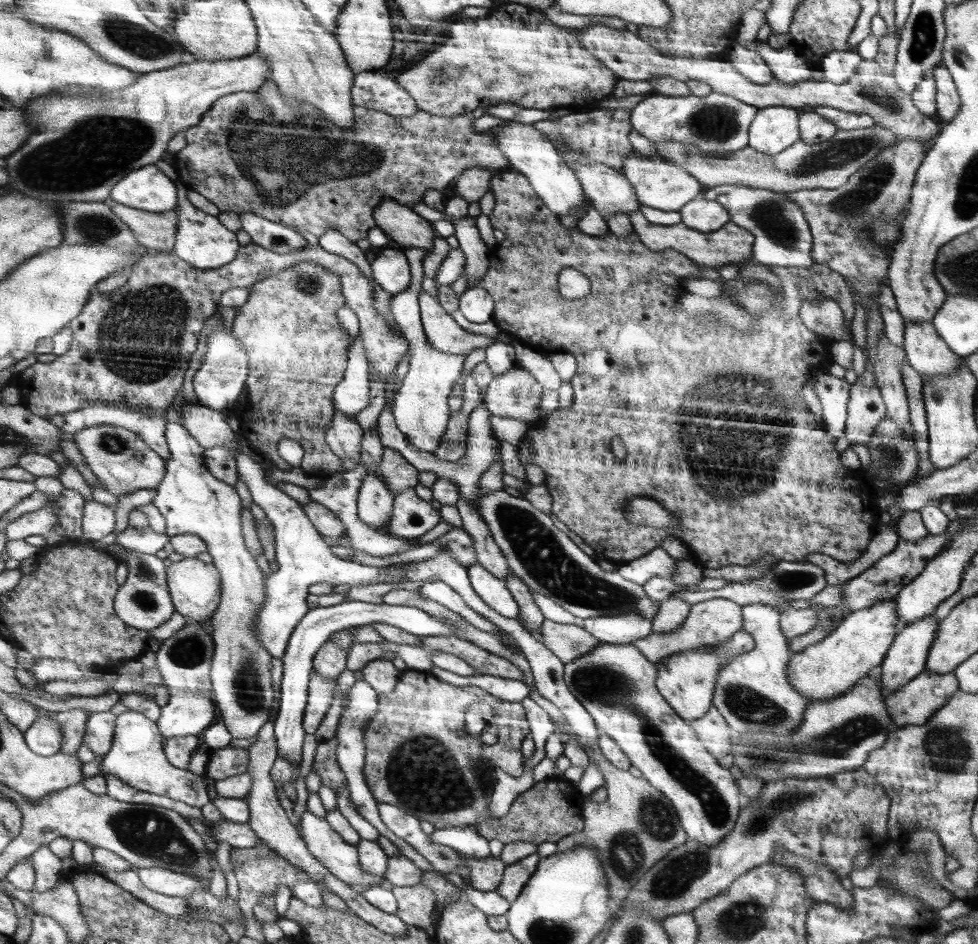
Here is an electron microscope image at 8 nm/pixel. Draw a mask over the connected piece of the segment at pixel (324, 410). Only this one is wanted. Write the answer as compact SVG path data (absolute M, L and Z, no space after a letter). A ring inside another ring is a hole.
M302 261L289 266L280 274L260 280L250 286L250 296L243 307L238 308L234 322L234 332L244 343L248 357L248 378L244 427L240 434L280 470L291 471L294 467L278 455L277 446L280 440L290 438L304 449L300 469L316 479L327 479L330 475L346 471L341 465L341 458L330 452L326 446L326 426L332 422L334 406L332 394L344 376L350 336L346 329L338 324L336 310L344 306L344 296L340 288L340 276L315 262Z

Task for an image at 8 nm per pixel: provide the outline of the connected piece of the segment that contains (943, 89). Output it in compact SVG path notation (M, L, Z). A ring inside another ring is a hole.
M938 64L932 71L935 80L935 101L937 114L944 120L951 121L959 111L961 100L950 71L942 64Z

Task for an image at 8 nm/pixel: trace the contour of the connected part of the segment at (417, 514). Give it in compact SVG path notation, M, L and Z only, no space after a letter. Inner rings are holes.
M415 489L394 496L393 511L387 532L392 537L412 538L432 530L444 517L430 502L422 500Z

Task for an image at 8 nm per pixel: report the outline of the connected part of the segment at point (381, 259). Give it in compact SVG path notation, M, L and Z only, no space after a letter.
M383 248L372 260L372 278L391 296L406 292L411 284L411 273L408 259L398 249Z

